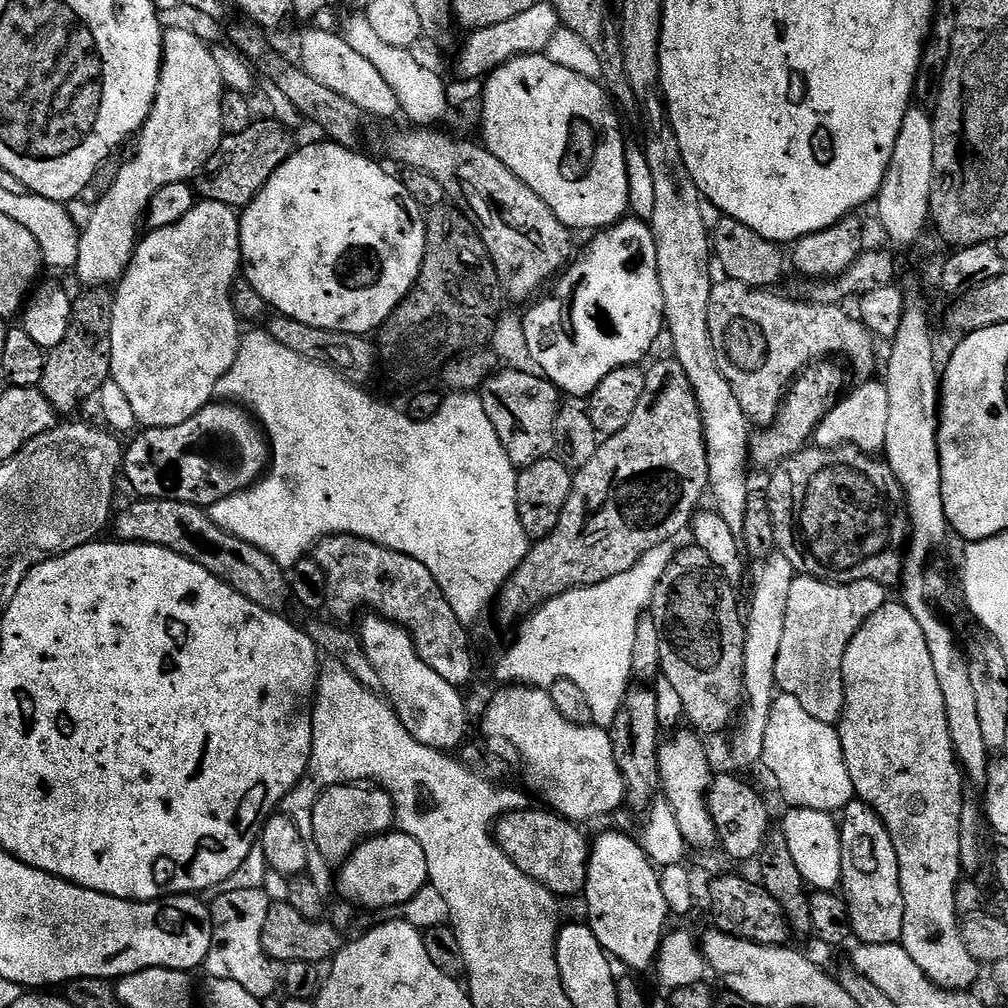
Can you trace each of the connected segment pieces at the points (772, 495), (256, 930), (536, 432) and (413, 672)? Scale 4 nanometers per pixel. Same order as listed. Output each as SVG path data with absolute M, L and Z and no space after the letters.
M815 446L805 447L789 460L775 465L771 473L772 481L768 484L766 495L770 506L770 516L774 522L774 538L778 552L789 559L790 566L796 569L801 576L813 576L819 580L827 580L830 584L849 584L859 580L877 580L879 584L892 586L892 583L901 579L906 563L906 545L910 540L910 521L908 519L908 505L904 502L904 491L894 478L894 470L875 455L864 452L861 448L845 446L842 448L817 448Z
M263 888L227 891L209 901L208 925L212 940L202 965L204 970L209 970L209 979L225 978L245 987L254 997L270 999L276 986L278 988L278 974L274 972L273 961L264 953L261 938L271 903Z
M504 368L489 376L480 389L480 397L486 416L490 418L513 465L528 467L553 455L556 447L555 420L560 409L559 400L562 399L554 383Z
M368 614L358 627L358 635L366 650L366 658L370 658L374 670L378 670L378 678L382 678L383 695L395 708L404 729L415 740L431 748L459 749L465 743L464 735L468 732L468 712L460 697L461 689L446 682L442 674L430 670L430 666L422 662L420 651L416 649L407 628L385 620L379 614Z

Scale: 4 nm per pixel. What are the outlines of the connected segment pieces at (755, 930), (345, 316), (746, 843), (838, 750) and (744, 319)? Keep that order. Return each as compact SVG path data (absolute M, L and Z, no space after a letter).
M717 875L708 892L708 904L712 907L713 918L716 919L715 927L721 932L729 932L731 936L741 936L743 940L769 944L771 948L787 945L794 935L782 906L778 906L759 883L751 884L740 876L728 875Z
M323 142L324 144L308 144L305 148L297 147L292 157L262 186L262 190L243 209L240 216L240 259L242 261L242 276L258 294L262 294L265 305L276 307L281 316L289 316L298 322L306 322L306 326L318 326L322 330L349 332L350 334L372 334L379 329L390 314L408 296L408 292L416 284L420 267L424 261L426 250L426 219L425 213L406 194L406 186L395 175L391 176L380 164L375 164L368 156L359 156L359 151L343 148L341 144Z
M717 773L708 789L708 809L711 812L712 821L715 824L716 837L721 851L723 850L734 860L757 859L762 851L763 844L772 828L770 812L761 794L756 792L750 785L736 778L732 774Z
M779 693L772 701L761 763L776 780L787 803L795 808L834 814L855 799L837 727L819 722L803 709L802 702L794 695Z
M727 278L713 283L710 294L708 325L712 335L712 348L720 357L720 369L726 379L732 383L734 394L748 415L749 421L756 426L773 424L780 413L784 397L796 377L810 364L825 358L845 356L860 378L868 378L876 368L877 341L868 328L855 315L852 316L839 304L814 304L807 299L783 300L775 296L775 291L751 288L737 280Z

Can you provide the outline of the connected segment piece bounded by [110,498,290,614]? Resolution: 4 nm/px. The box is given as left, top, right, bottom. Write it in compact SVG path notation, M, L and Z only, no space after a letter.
M136 498L129 508L115 513L111 521L111 531L116 531L115 539L125 544L149 544L174 550L182 558L190 558L198 566L210 570L222 582L238 590L250 602L266 610L280 614L290 604L290 589L285 569L281 568L270 554L258 550L250 542L238 538L233 532L222 530L211 515L201 505L162 498Z

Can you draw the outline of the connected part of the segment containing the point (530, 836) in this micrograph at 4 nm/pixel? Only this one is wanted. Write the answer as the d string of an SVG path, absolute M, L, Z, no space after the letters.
M529 806L522 812L506 812L494 825L494 835L501 850L510 857L514 866L534 882L550 890L558 898L579 897L588 877L589 837L579 832L573 821L557 816L551 810L539 812Z

